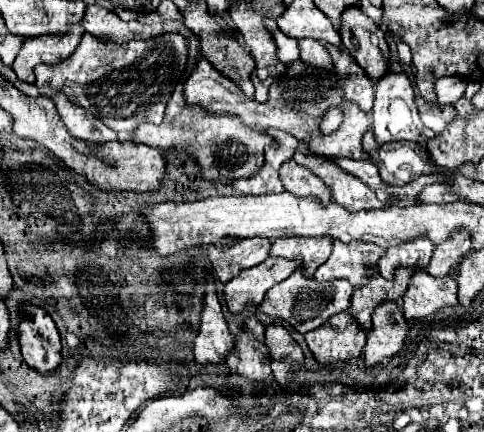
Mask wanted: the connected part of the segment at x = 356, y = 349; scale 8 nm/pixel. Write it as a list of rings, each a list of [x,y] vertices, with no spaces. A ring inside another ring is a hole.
[[[348,311],[332,315],[324,325],[308,331],[304,337],[322,365],[356,359],[362,355],[366,345],[366,331],[362,331],[358,321],[354,321],[354,315]]]

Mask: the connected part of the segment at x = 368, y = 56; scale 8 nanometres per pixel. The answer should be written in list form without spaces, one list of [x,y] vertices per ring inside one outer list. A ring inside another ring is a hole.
[[[360,5],[346,7],[338,23],[342,45],[358,65],[366,69],[370,79],[378,79],[390,61],[384,31],[360,9]]]

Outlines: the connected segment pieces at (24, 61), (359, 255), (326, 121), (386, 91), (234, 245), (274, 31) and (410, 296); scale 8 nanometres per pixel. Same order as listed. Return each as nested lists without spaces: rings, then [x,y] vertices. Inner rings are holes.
[[[72,23],[66,33],[30,37],[18,53],[12,69],[22,81],[34,83],[34,65],[64,61],[78,47],[84,35],[82,23]]]
[[[334,239],[332,255],[324,265],[318,267],[314,277],[318,277],[318,281],[344,277],[344,279],[350,279],[354,287],[358,287],[364,281],[366,269],[376,267],[378,257],[382,257],[385,253],[383,248],[374,243],[364,244],[364,241],[342,243]]]
[[[330,109],[330,113],[326,113],[326,117],[322,119],[322,133],[338,129],[340,123],[342,123],[342,113],[338,113],[338,109]]]
[[[390,65],[388,71],[378,79],[376,83],[376,99],[374,99],[374,107],[372,107],[372,119],[374,119],[374,135],[378,139],[378,143],[388,143],[388,139],[410,139],[410,141],[422,141],[422,139],[430,139],[436,133],[426,129],[416,103],[414,103],[414,87],[408,79],[408,75]]]
[[[226,237],[226,243],[230,243],[224,249],[218,249],[214,245],[208,245],[208,259],[214,267],[214,273],[222,283],[228,283],[232,277],[236,277],[242,269],[254,267],[270,257],[272,239],[248,239],[248,237]]]
[[[264,17],[262,19],[264,27],[270,31],[270,35],[274,37],[274,43],[276,43],[276,53],[278,53],[278,61],[282,63],[292,63],[296,59],[300,59],[300,49],[298,49],[298,41],[292,39],[292,37],[286,37],[274,19],[270,17]]]
[[[426,269],[414,271],[410,285],[402,297],[406,319],[424,319],[434,315],[438,309],[454,307],[456,303],[456,277],[434,277]]]

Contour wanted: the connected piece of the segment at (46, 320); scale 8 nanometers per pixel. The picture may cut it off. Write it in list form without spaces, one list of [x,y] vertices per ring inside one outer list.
[[[38,305],[20,307],[18,343],[24,361],[42,373],[54,371],[62,361],[58,329],[46,309]]]

